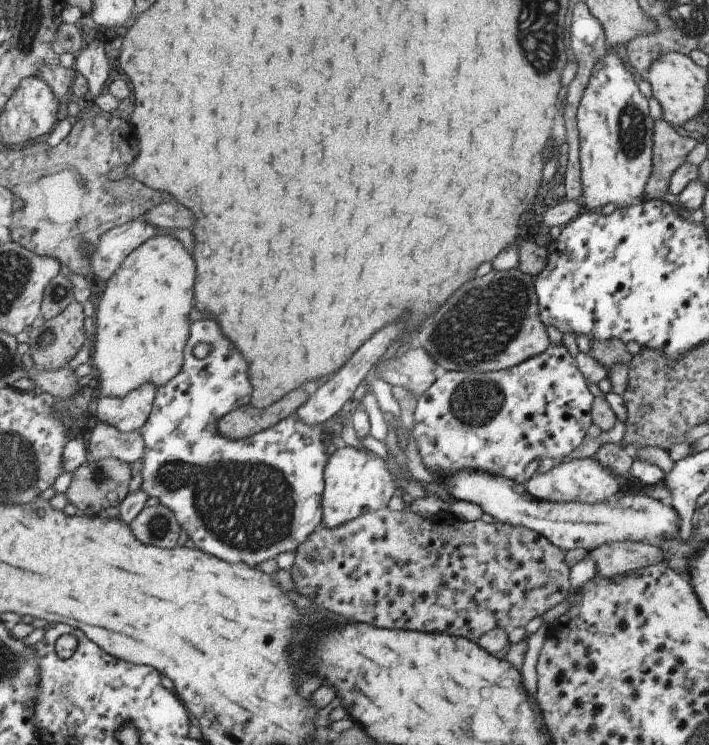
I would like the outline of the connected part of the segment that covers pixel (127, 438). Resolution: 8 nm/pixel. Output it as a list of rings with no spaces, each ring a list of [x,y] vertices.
[[[95,422],[91,440],[89,440],[89,454],[91,460],[101,462],[107,458],[119,458],[127,464],[133,464],[145,456],[147,440],[143,430],[135,432],[121,432],[117,426],[107,422]]]

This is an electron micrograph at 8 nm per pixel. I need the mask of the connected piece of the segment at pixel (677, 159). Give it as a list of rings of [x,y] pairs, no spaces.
[[[655,120],[653,126],[653,160],[651,160],[651,174],[645,184],[643,200],[663,200],[671,202],[669,196],[669,178],[671,174],[687,162],[687,154],[693,150],[693,138],[677,132],[669,122]]]

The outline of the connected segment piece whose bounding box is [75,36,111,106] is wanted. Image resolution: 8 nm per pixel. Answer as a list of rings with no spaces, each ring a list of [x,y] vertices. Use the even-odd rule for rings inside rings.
[[[97,36],[89,46],[85,46],[79,54],[77,54],[77,74],[87,76],[89,88],[91,88],[91,102],[89,106],[95,102],[95,98],[103,92],[107,92],[107,84],[111,84],[109,76],[111,76],[111,66],[109,66],[109,58],[107,58],[107,40],[103,36]]]

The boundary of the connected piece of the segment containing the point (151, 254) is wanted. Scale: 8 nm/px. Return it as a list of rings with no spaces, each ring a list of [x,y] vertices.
[[[157,234],[153,240],[139,246],[107,282],[107,288],[101,296],[97,310],[97,332],[95,346],[91,352],[91,364],[99,370],[97,392],[99,396],[125,398],[133,390],[153,382],[159,388],[169,384],[185,368],[185,348],[191,338],[191,310],[195,300],[195,282],[197,282],[197,264],[181,240]]]

